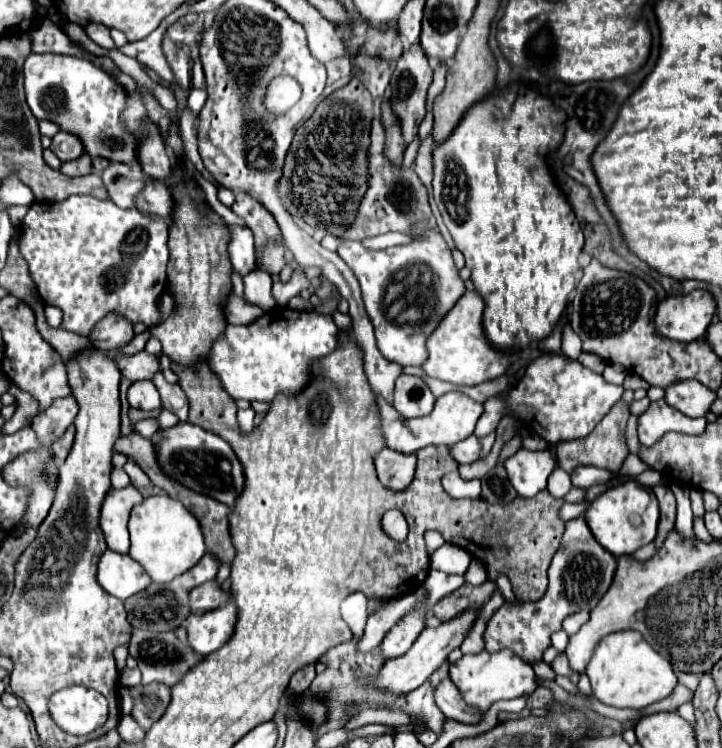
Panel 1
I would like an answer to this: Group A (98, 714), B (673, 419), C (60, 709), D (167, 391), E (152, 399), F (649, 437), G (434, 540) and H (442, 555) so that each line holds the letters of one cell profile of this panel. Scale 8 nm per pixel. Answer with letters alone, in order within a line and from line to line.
A C
B F
D
E
G
H

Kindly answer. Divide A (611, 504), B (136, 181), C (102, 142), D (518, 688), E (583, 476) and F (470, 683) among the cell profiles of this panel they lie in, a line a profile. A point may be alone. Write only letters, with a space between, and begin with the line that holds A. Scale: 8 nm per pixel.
A
B
C
D F
E

